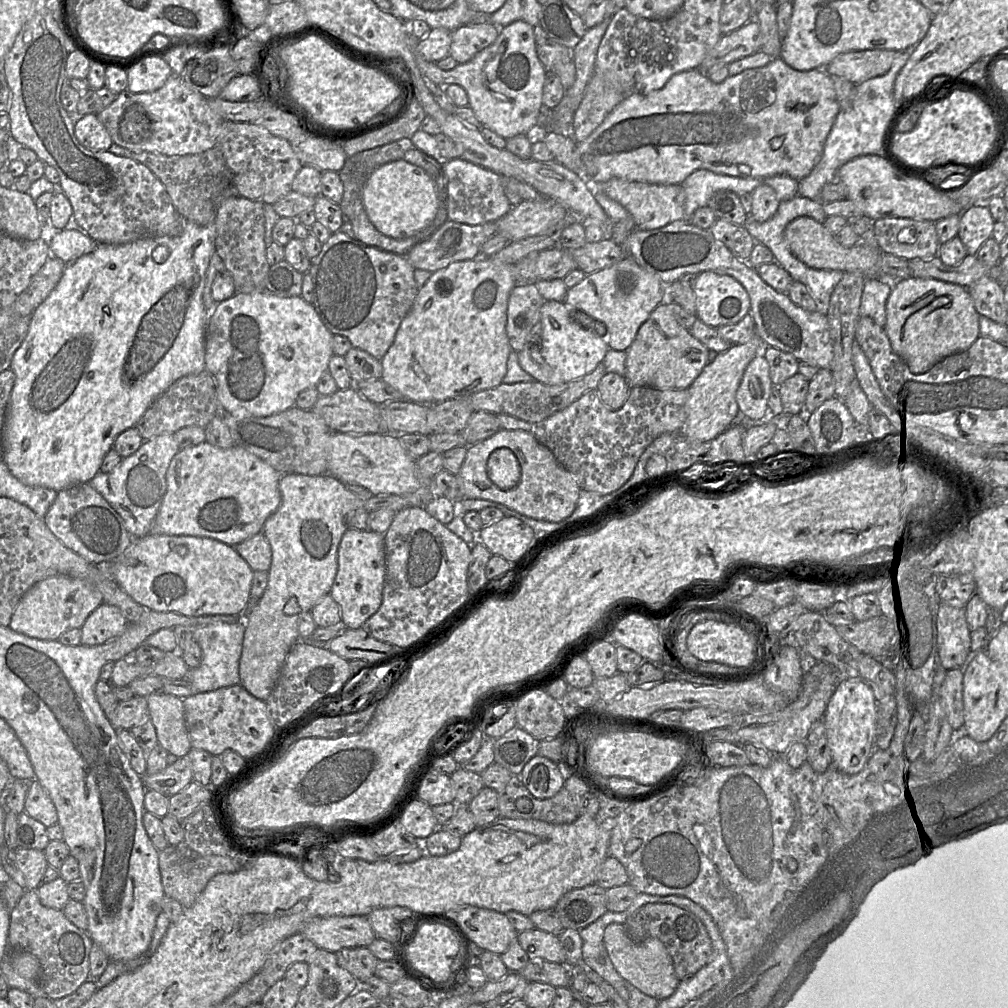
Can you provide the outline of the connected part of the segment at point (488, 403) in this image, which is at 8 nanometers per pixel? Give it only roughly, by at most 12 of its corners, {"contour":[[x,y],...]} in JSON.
{"contour":[[606,374],[546,385],[501,383],[468,397],[474,412],[529,423],[562,411]]}

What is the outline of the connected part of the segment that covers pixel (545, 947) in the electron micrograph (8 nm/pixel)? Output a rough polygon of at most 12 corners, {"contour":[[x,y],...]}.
{"contour":[[535,927],[518,932],[530,960],[566,964],[558,935]]}

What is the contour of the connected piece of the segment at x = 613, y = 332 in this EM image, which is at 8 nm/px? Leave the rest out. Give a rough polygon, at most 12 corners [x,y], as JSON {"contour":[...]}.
{"contour":[[626,256],[585,275],[565,302],[604,322],[626,351],[670,304],[657,275]]}

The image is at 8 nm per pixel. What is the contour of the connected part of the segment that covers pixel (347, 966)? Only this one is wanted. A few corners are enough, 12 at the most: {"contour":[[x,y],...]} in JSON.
{"contour":[[368,947],[344,948],[339,966],[359,983],[375,975],[379,960]]}

